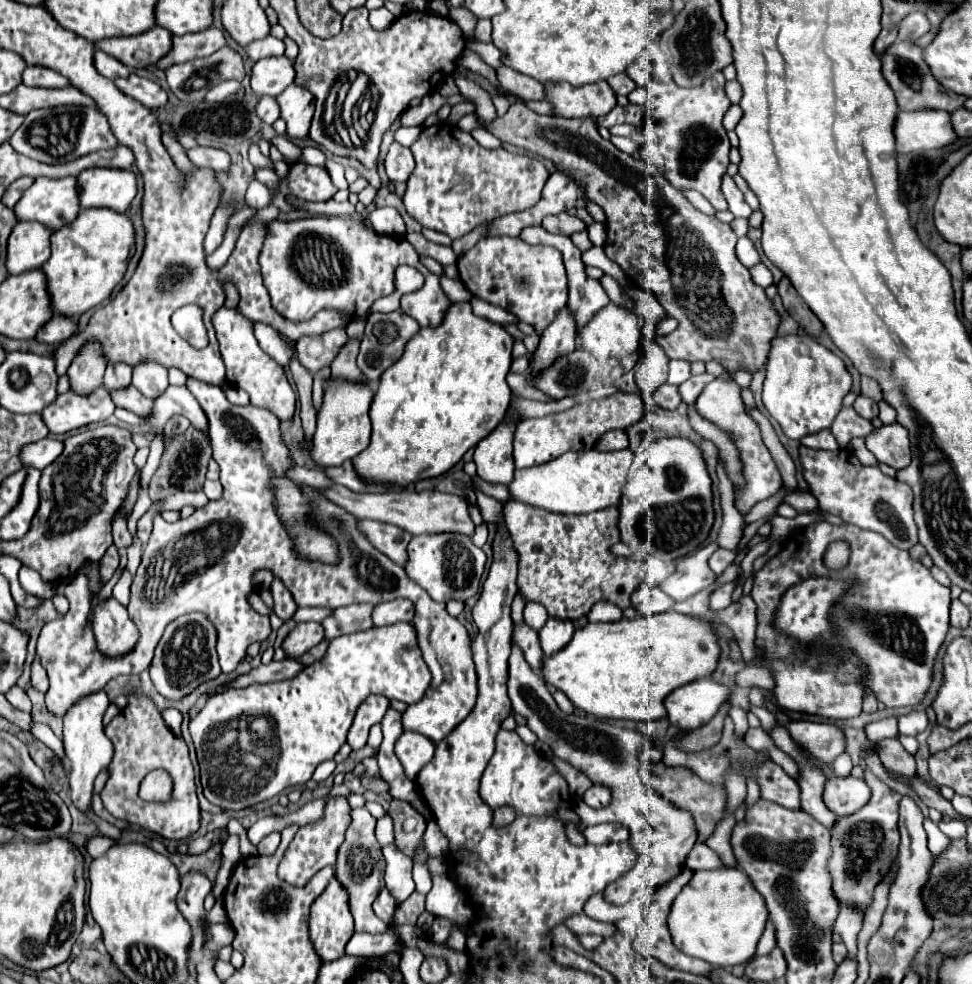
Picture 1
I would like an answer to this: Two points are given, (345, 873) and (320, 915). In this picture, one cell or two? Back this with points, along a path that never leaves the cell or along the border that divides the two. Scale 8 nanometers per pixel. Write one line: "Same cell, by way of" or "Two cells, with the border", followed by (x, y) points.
Two cells, with the border (334, 877), (348, 892), (348, 905), (352, 914), (352, 921), (354, 921), (354, 933)

